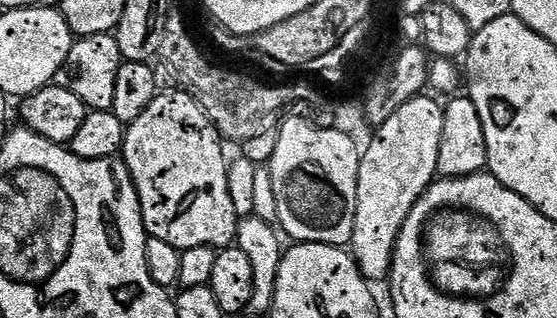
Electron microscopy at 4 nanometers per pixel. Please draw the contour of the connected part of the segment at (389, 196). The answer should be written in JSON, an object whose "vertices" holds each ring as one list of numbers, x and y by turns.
{"vertices":[[427,95,406,101,392,117,374,130,375,138,362,150,359,158,359,178,357,179,357,219,351,236,350,248,353,250,355,264,363,272,368,282,376,283,391,272,391,260,395,258,395,244,403,230,405,219,431,182,439,173,439,148,441,147,441,127,443,126,442,104,430,101]]}

